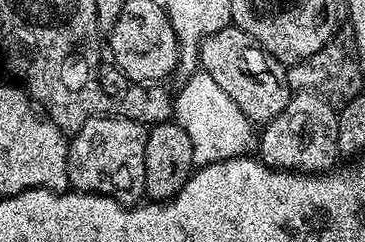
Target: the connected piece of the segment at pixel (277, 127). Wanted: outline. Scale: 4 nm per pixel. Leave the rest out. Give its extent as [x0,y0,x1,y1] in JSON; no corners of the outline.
[258,92,341,174]

